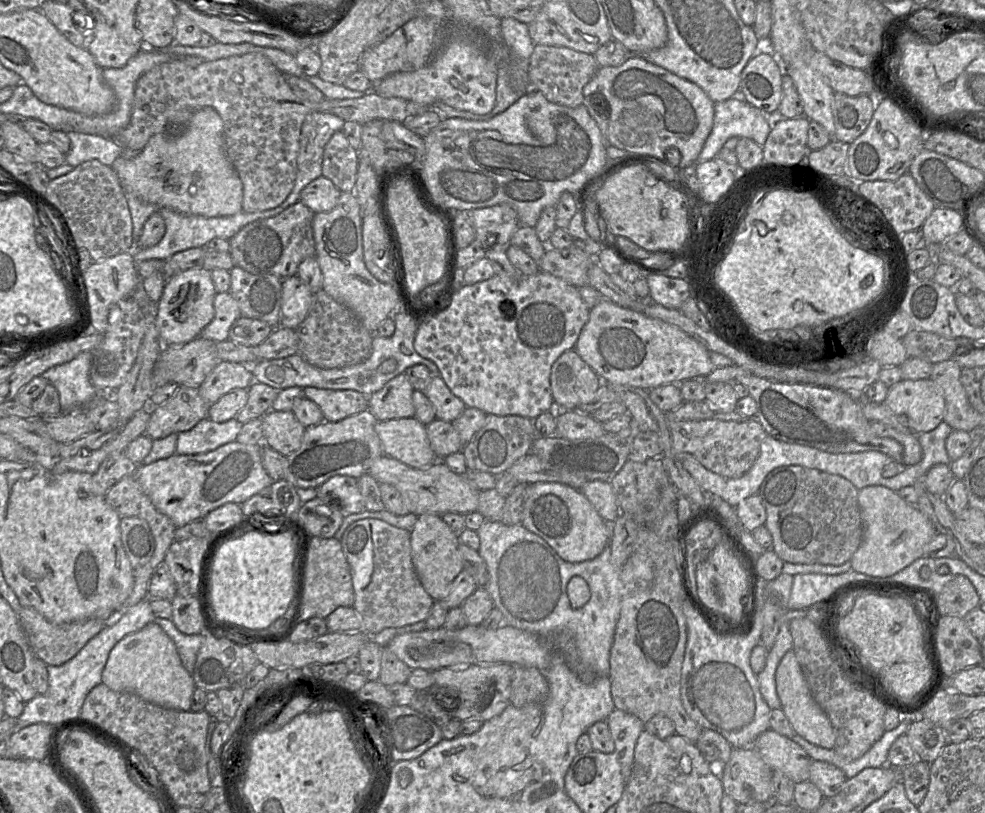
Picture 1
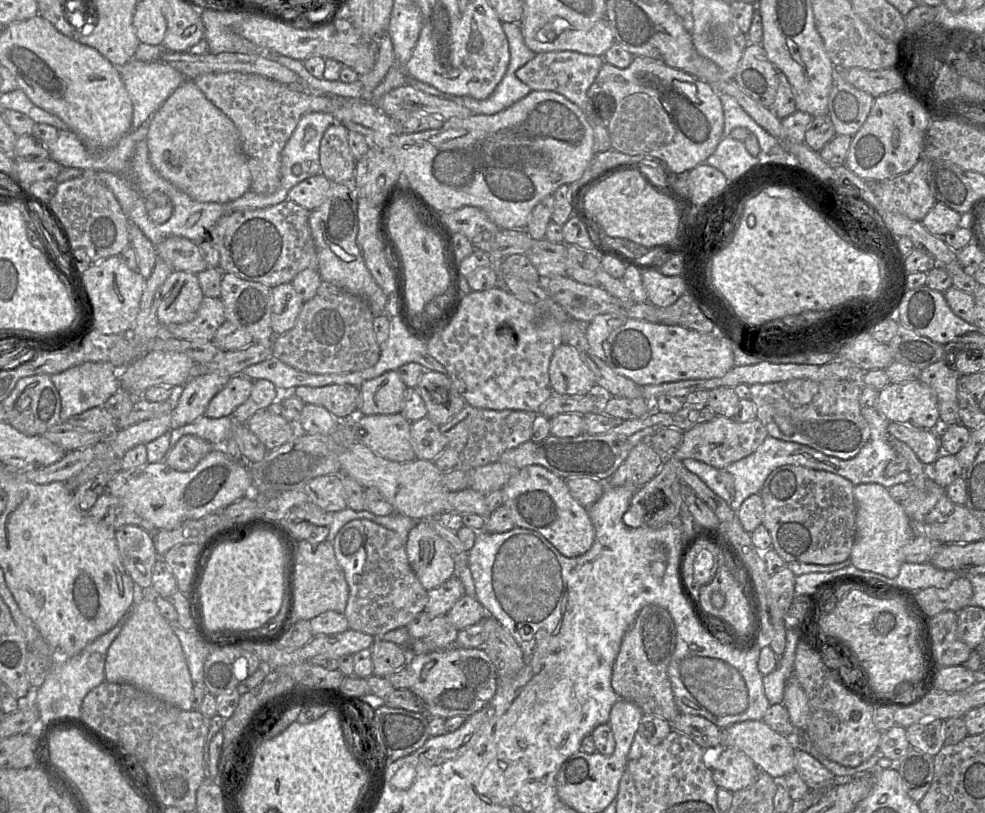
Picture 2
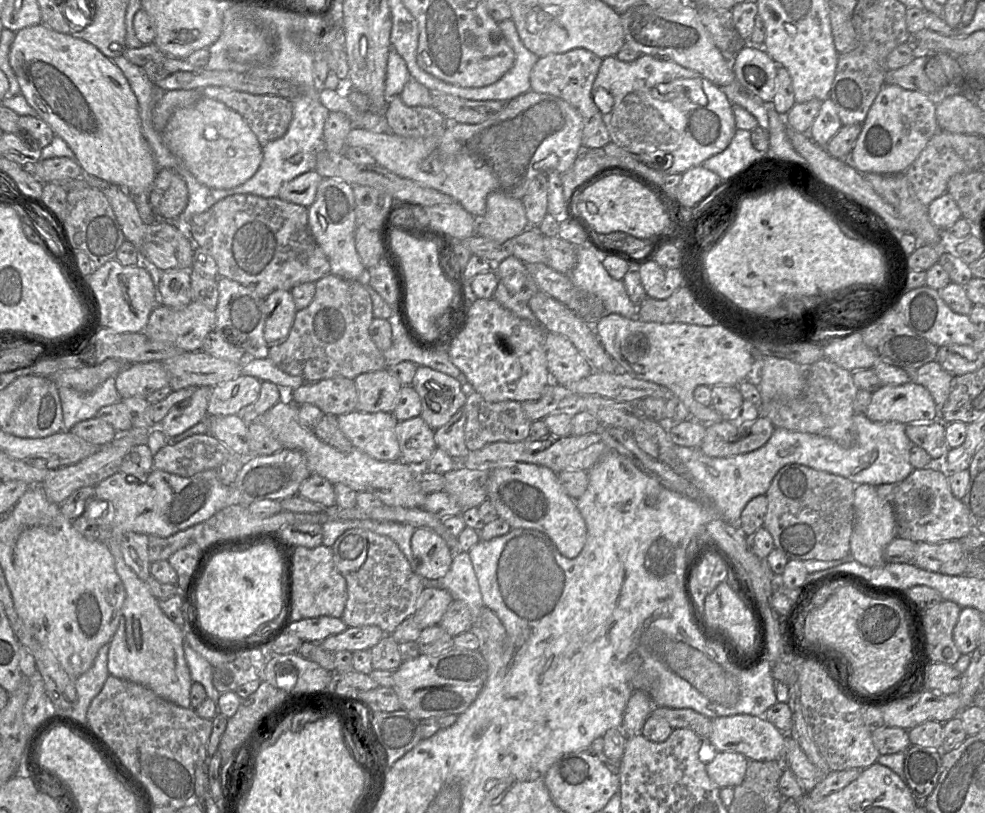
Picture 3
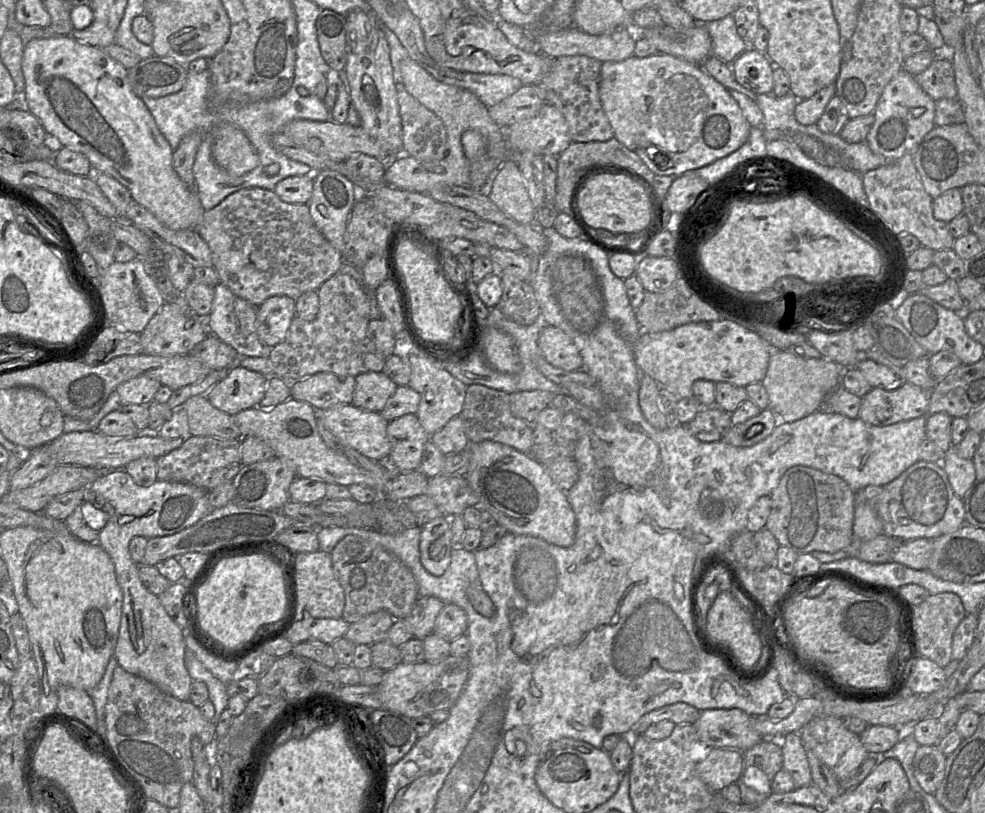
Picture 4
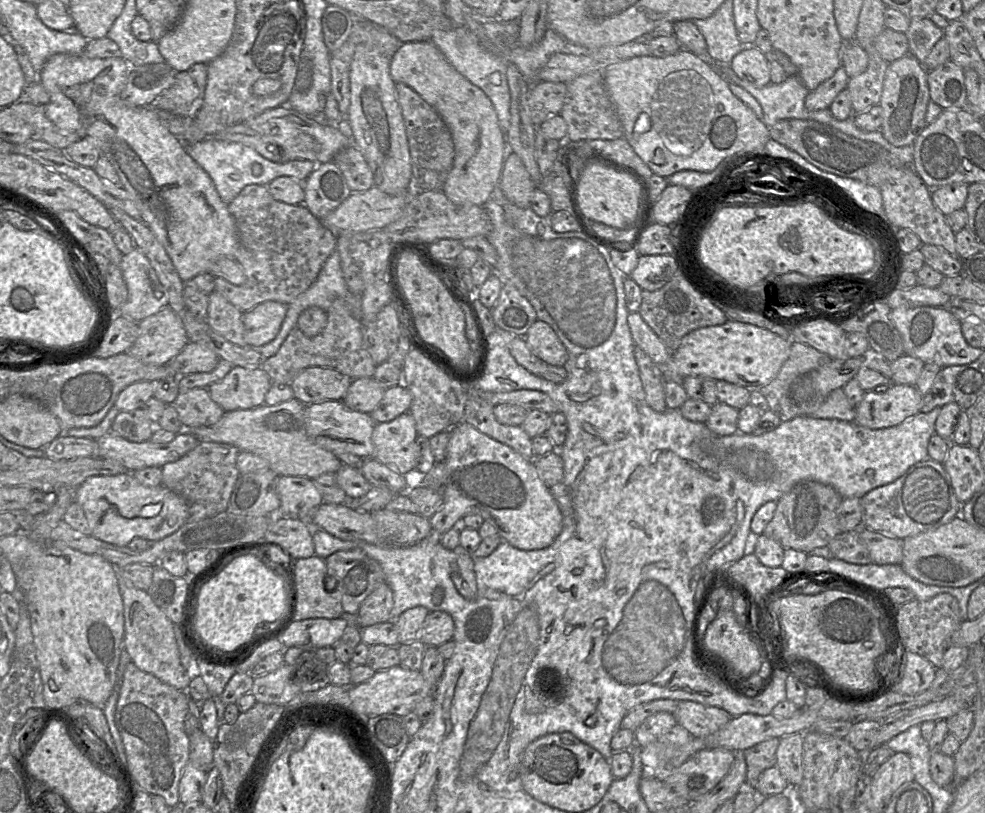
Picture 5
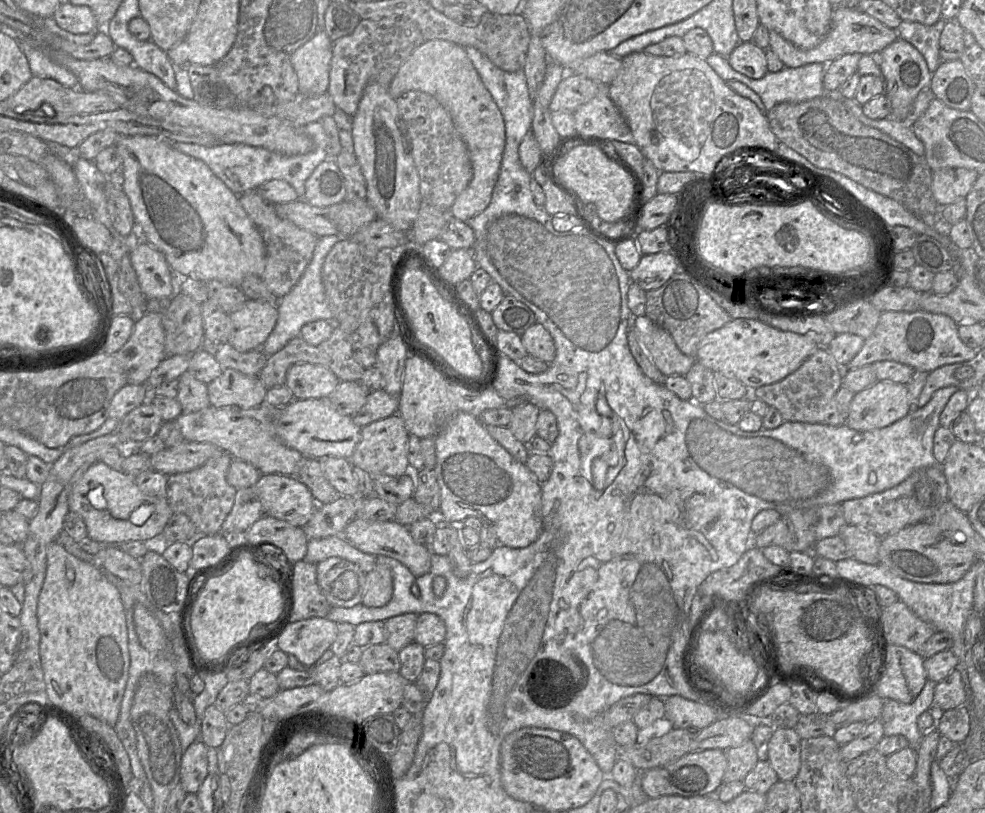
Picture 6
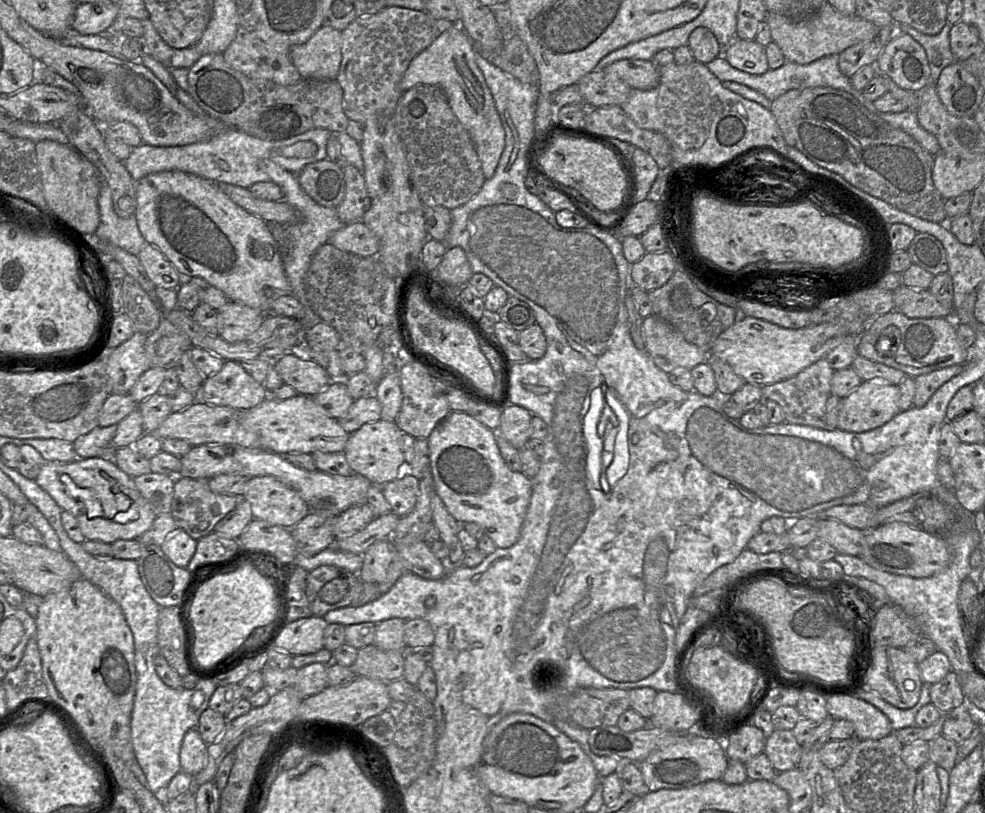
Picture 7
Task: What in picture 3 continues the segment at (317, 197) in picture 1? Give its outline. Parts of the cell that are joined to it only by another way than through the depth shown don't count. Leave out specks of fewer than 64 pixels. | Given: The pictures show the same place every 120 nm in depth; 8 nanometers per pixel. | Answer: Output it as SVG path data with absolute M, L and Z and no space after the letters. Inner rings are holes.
M315 170L306 172L283 184L278 197L308 209L315 200L321 180L322 177Z

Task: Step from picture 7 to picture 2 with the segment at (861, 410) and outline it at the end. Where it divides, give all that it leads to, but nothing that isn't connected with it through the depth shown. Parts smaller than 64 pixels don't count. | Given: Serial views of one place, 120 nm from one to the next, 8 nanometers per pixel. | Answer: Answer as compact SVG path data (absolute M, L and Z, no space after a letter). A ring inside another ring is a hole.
M921 381L890 383L879 391L875 409L889 422L925 430L940 426L937 398Z

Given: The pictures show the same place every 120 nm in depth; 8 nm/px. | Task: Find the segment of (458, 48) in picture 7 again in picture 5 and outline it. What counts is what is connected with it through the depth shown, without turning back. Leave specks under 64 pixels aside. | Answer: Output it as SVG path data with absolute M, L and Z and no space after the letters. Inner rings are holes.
M431 41L406 42L390 59L390 75L395 83L403 83L418 93L440 115L448 127L453 144L452 169L441 189L443 194L459 206L483 206L499 184L506 160L506 137L492 102L477 86L460 74Z

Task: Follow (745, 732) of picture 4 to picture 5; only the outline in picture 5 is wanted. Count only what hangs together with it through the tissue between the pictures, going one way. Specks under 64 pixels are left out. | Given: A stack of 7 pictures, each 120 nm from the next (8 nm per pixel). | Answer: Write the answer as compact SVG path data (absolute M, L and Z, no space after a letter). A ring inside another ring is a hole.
M680 700L673 715L678 724L694 737L705 737L716 732L732 718L722 708L690 700Z

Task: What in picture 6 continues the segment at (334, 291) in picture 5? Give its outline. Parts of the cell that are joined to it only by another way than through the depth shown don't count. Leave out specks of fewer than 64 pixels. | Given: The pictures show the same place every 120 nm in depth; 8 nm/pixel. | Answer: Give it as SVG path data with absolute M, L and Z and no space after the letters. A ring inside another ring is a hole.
M339 235L318 238L312 259L299 281L282 298L278 300L278 319L276 325L261 349L268 356L280 351L291 339L300 335L302 327L313 321L329 320L334 322L334 314L327 299L322 282L324 260L332 247L341 239L350 238Z

